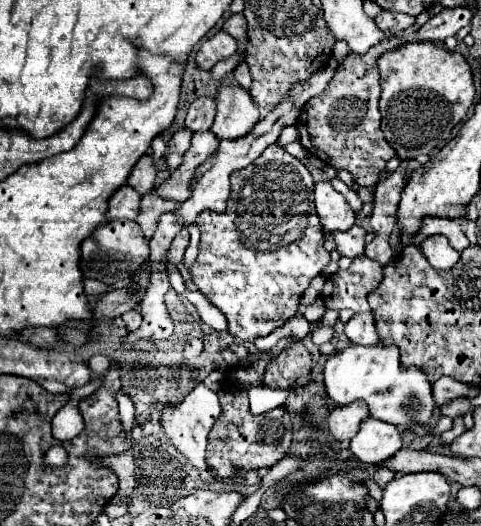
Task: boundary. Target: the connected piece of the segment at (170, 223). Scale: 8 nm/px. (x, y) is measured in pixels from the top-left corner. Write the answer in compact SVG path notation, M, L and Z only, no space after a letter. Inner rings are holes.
M169 213L161 215L159 225L157 225L157 231L155 231L155 235L149 239L149 259L151 258L153 267L160 269L165 268L165 249L169 247L169 243L173 241L173 237L177 235L179 227L181 227L181 223L179 223L173 215L169 215Z

